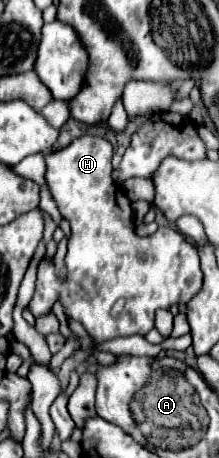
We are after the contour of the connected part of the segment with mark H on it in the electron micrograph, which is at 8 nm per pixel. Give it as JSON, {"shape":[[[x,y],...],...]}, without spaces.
{"shape":[[[82,136],[68,148],[48,154],[46,182],[62,216],[70,220],[72,236],[66,254],[68,278],[64,282],[54,276],[54,266],[50,260],[42,260],[38,266],[36,292],[28,304],[34,316],[50,312],[54,300],[60,298],[68,316],[82,322],[86,332],[96,342],[106,342],[118,336],[150,332],[154,328],[154,312],[158,308],[168,310],[172,304],[186,304],[202,288],[198,248],[194,248],[194,244],[186,236],[182,236],[171,226],[159,227],[154,236],[142,237],[136,233],[131,201],[112,180],[112,144],[108,140],[100,136]]]}

